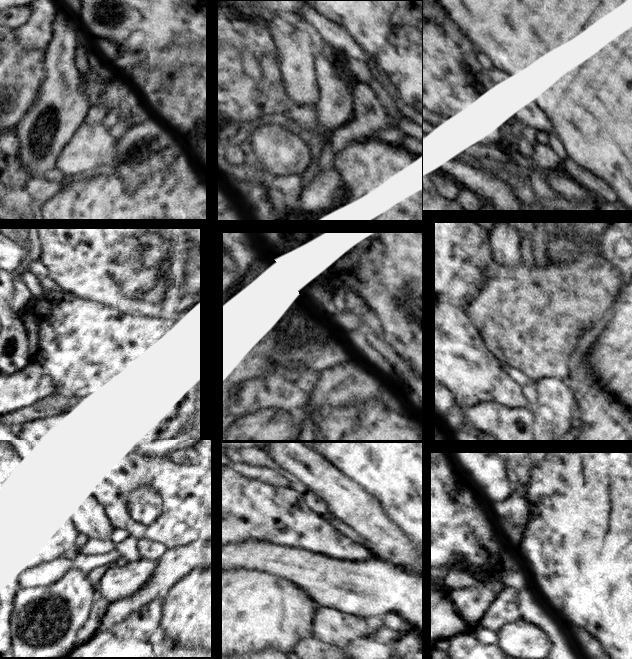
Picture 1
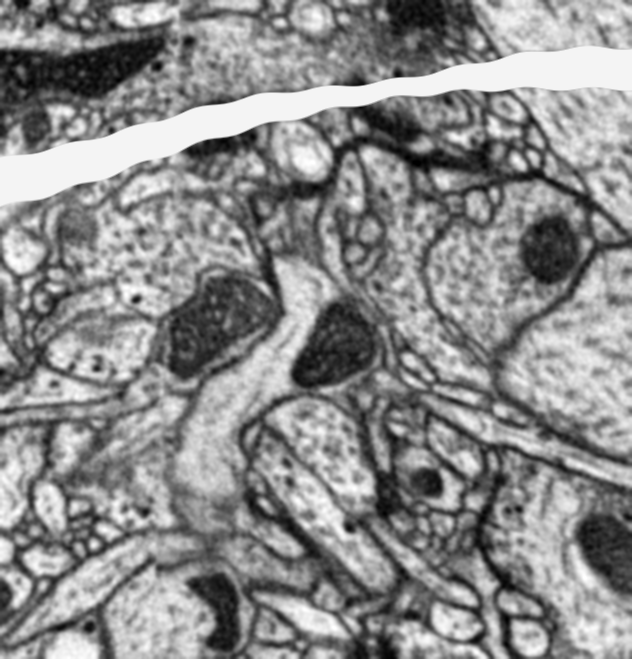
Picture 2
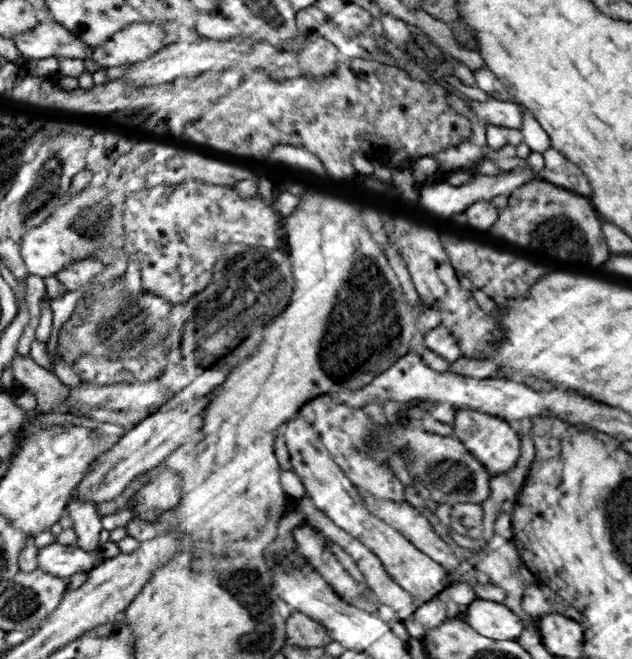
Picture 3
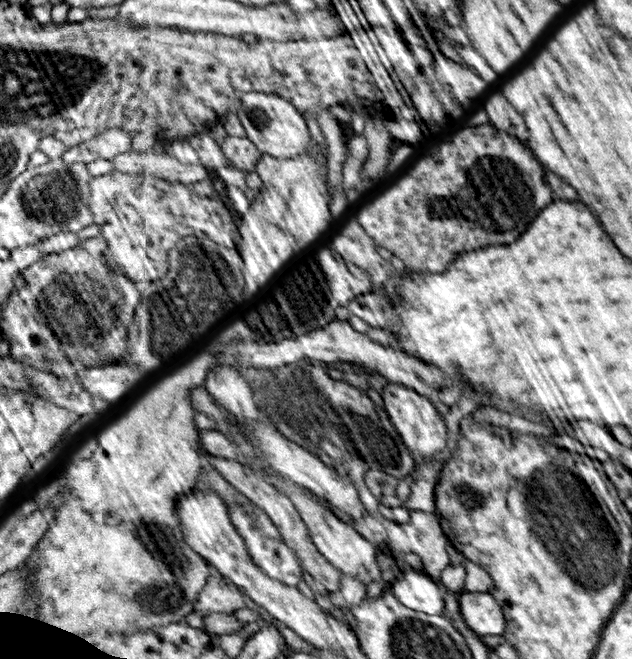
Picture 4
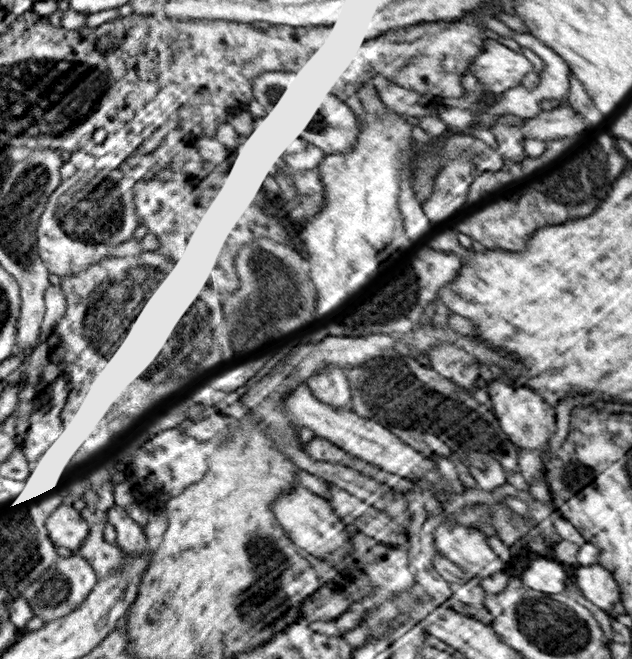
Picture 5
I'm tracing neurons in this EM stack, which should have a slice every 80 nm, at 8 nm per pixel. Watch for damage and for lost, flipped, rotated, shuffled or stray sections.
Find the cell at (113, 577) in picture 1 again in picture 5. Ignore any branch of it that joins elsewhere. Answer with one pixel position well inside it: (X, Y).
(69, 528)

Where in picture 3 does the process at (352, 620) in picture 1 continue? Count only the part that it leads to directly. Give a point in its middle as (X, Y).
(303, 631)

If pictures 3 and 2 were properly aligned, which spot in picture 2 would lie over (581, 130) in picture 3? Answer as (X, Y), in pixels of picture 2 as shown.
(578, 132)

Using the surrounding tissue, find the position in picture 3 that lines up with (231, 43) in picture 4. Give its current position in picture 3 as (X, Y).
(259, 87)

